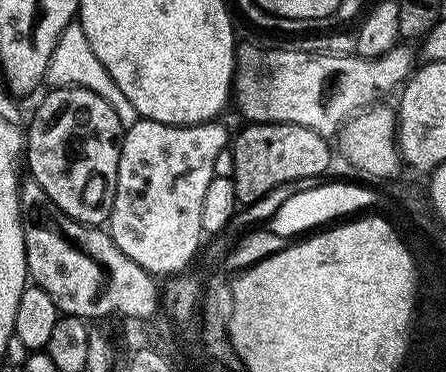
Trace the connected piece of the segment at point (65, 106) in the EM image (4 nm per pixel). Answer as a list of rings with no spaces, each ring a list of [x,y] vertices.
[[[53,88],[41,100],[33,121],[27,124],[27,160],[32,183],[45,191],[45,200],[60,215],[90,226],[106,223],[113,209],[115,186],[117,185],[117,167],[121,153],[123,129],[119,114],[99,94],[86,88]]]

